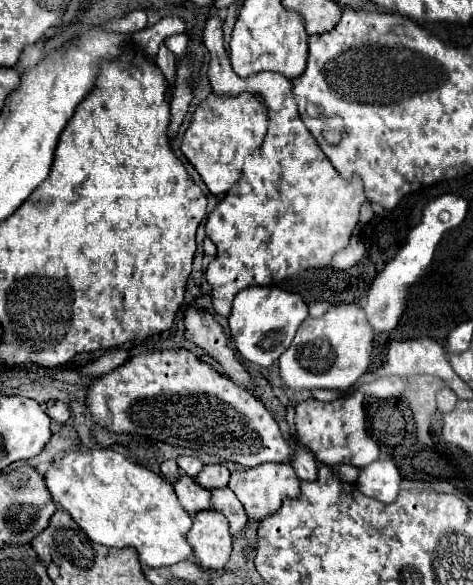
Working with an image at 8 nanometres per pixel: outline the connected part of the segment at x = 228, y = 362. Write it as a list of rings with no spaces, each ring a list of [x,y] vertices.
[[[184,308],[184,322],[188,340],[204,348],[222,366],[224,374],[230,376],[238,386],[258,394],[254,378],[242,364],[242,360],[236,356],[234,348],[230,348],[222,326],[208,312],[198,308]]]

